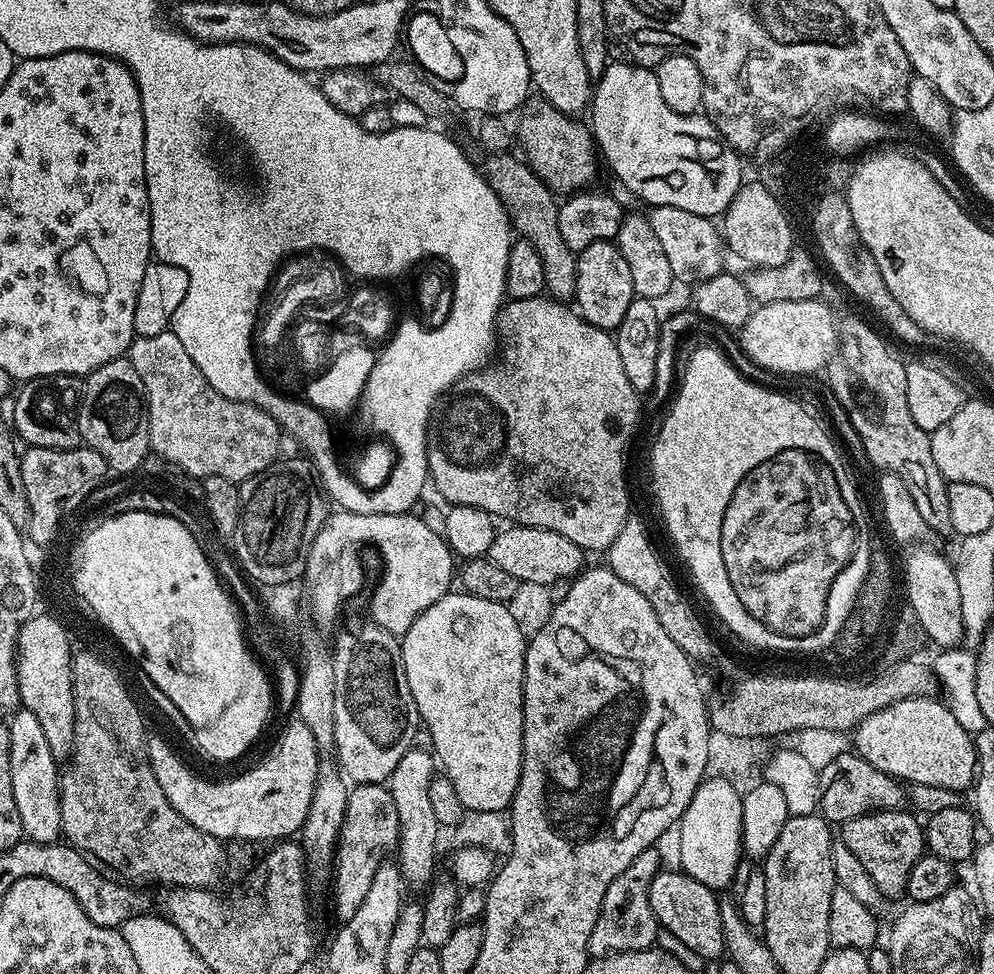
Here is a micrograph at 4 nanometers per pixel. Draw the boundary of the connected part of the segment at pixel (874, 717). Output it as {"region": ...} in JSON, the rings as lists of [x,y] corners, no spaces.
{"region":[[[915,696],[894,702],[866,718],[854,729],[854,751],[870,766],[909,785],[938,786],[963,793],[973,787],[978,761],[973,733],[960,725],[943,699]]]}

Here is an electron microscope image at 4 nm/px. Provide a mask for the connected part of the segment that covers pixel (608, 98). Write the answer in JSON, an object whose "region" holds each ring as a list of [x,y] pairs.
{"region":[[[631,62],[609,63],[594,84],[591,93],[590,131],[599,155],[612,167],[611,175],[630,188],[648,206],[676,206],[709,218],[723,217],[738,194],[741,157],[720,137],[720,131],[703,114],[687,116],[666,106],[658,91],[658,78],[651,67]]]}

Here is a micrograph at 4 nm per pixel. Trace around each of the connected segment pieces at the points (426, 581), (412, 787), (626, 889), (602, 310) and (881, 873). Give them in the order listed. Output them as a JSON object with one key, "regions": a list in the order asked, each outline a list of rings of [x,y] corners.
{"regions":[[[[360,512],[360,518],[356,518],[356,540],[365,540],[367,544],[371,540],[380,540],[380,545],[377,548],[384,548],[384,556],[388,556],[387,562],[382,565],[382,571],[384,571],[384,577],[380,580],[380,585],[376,588],[376,593],[372,596],[372,616],[370,616],[371,623],[376,624],[380,628],[384,628],[386,631],[393,634],[403,634],[406,630],[410,630],[410,626],[418,618],[418,614],[422,614],[430,606],[434,606],[434,602],[438,602],[438,598],[447,596],[450,589],[454,584],[454,568],[452,572],[452,560],[454,561],[454,553],[448,546],[447,540],[439,531],[436,532],[427,524],[424,520],[419,520],[418,517],[412,516],[416,514],[409,514],[408,512],[399,512],[398,514],[362,514]]],[[[413,746],[409,752],[402,754],[398,766],[394,766],[394,774],[390,774],[386,781],[387,790],[394,798],[394,806],[398,806],[398,863],[404,883],[409,889],[429,885],[437,875],[436,835],[442,832],[439,822],[434,818],[434,809],[430,807],[430,782],[437,775],[438,764],[427,747],[420,747]]],[[[655,847],[642,850],[642,854],[638,854],[638,858],[634,858],[634,862],[630,862],[630,866],[626,866],[626,870],[622,870],[614,882],[610,882],[594,934],[590,934],[589,957],[610,956],[613,952],[641,952],[657,943],[658,921],[650,906],[650,882],[654,882],[656,873],[662,868],[656,851]]],[[[594,242],[594,246],[586,246],[586,250],[577,255],[574,304],[586,323],[596,328],[615,330],[622,318],[626,318],[626,310],[630,310],[630,302],[635,296],[634,278],[630,278],[630,262],[622,258],[620,247],[615,242]]],[[[893,810],[891,812],[867,812],[853,820],[839,825],[838,836],[850,846],[854,858],[862,862],[866,874],[874,878],[874,886],[878,886],[881,897],[903,897],[908,891],[910,870],[914,870],[914,862],[925,855],[924,824],[916,821],[911,811]]]]}

